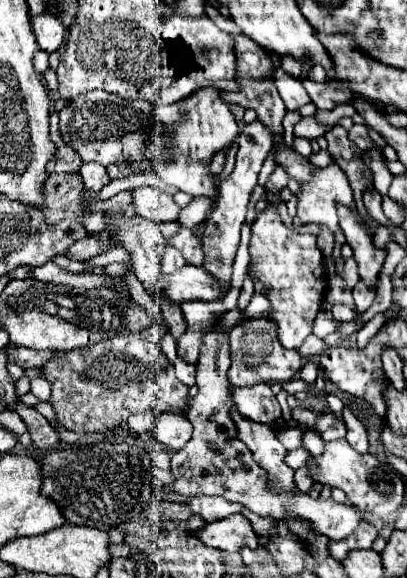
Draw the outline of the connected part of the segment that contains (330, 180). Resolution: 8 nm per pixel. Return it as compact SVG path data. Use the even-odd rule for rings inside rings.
M330 163L328 167L314 169L314 177L308 183L300 185L298 197L298 217L302 223L318 221L330 231L338 227L336 205L346 205L356 213L356 203L352 197L352 187L348 185L346 173L336 165Z

